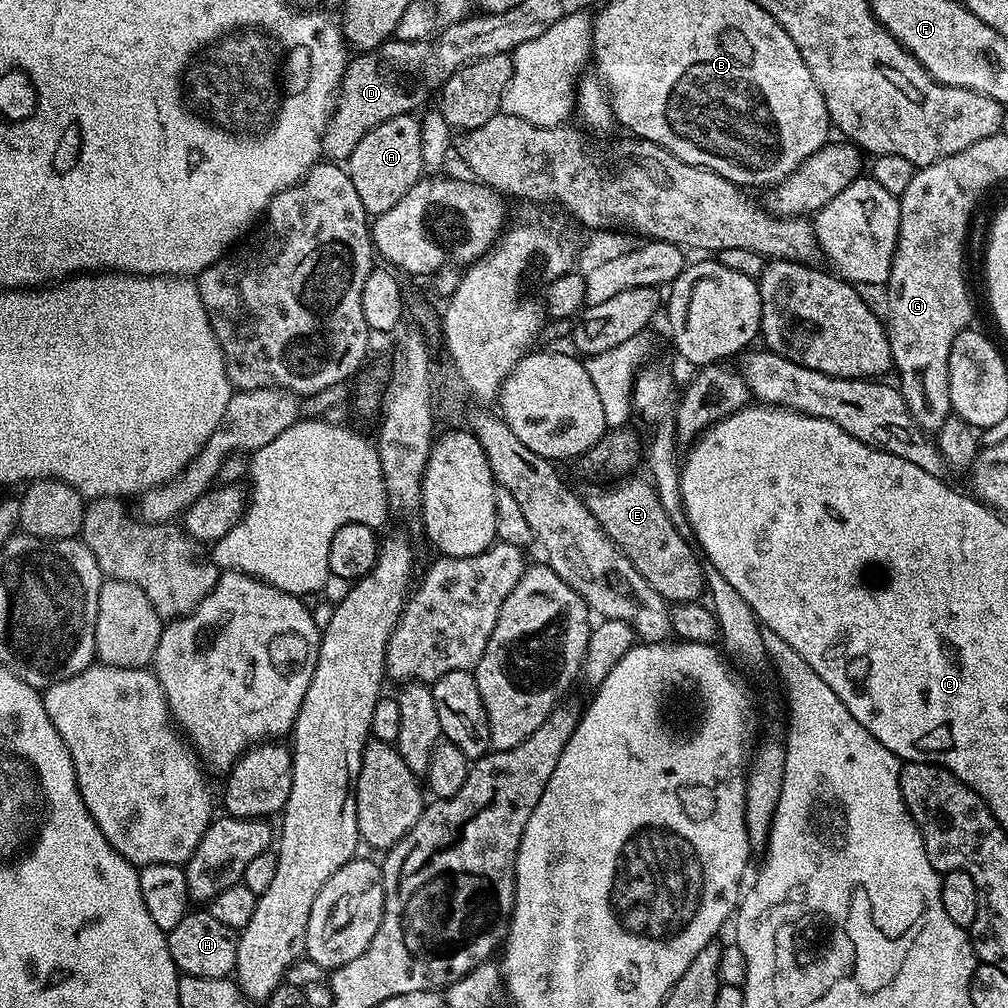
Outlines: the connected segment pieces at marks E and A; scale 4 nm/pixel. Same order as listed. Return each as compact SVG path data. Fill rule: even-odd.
M638 476L623 477L611 484L614 485L594 486L584 492L582 498L608 536L664 600L670 604L699 601L706 588L703 563L701 566L693 543L682 538L682 534L674 529L655 488Z
M412 114L395 116L374 126L374 130L370 130L370 134L366 134L366 138L354 146L347 158L346 167L350 182L354 182L354 190L358 190L358 198L369 217L386 214L386 210L402 202L406 190L415 186L425 171L419 119Z

